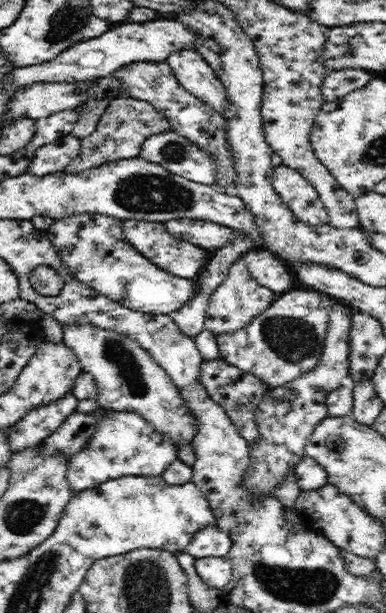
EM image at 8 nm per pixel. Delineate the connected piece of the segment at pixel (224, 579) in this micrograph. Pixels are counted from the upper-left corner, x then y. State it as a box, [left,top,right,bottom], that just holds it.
[196,557,233,592]

